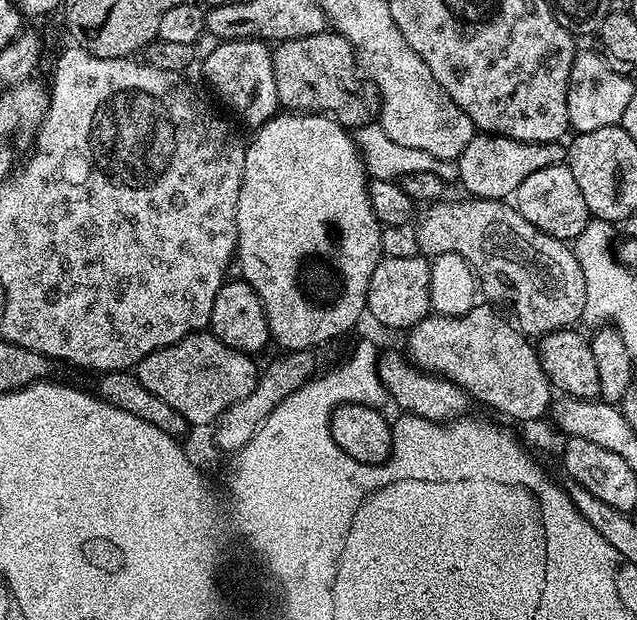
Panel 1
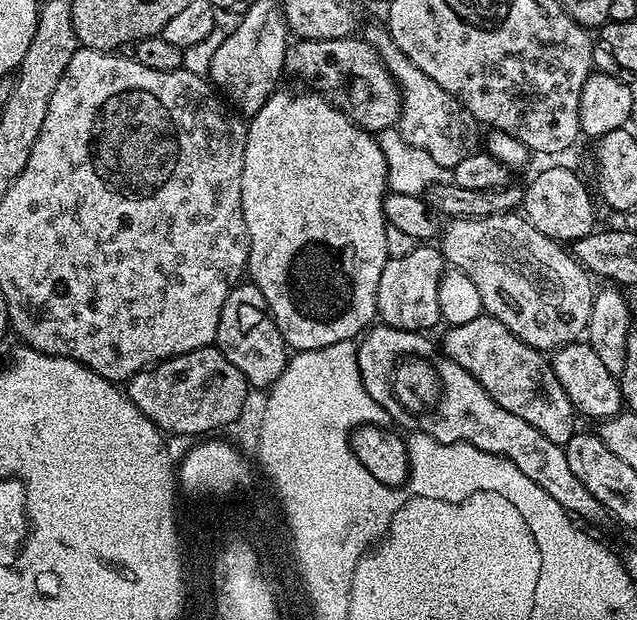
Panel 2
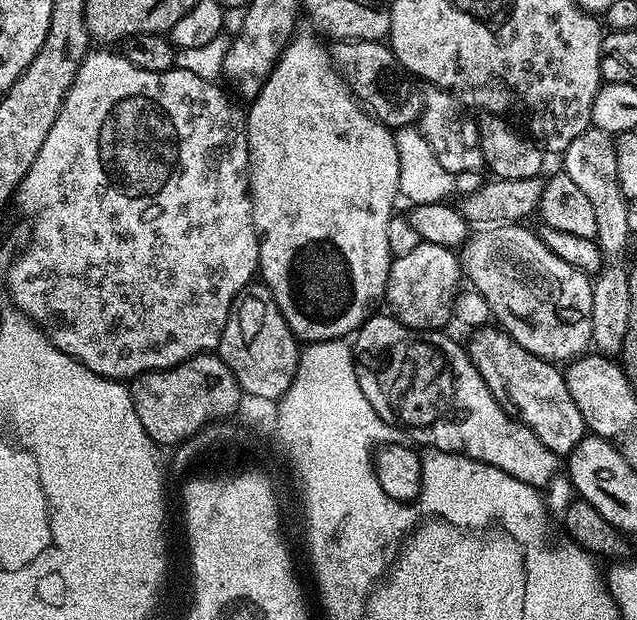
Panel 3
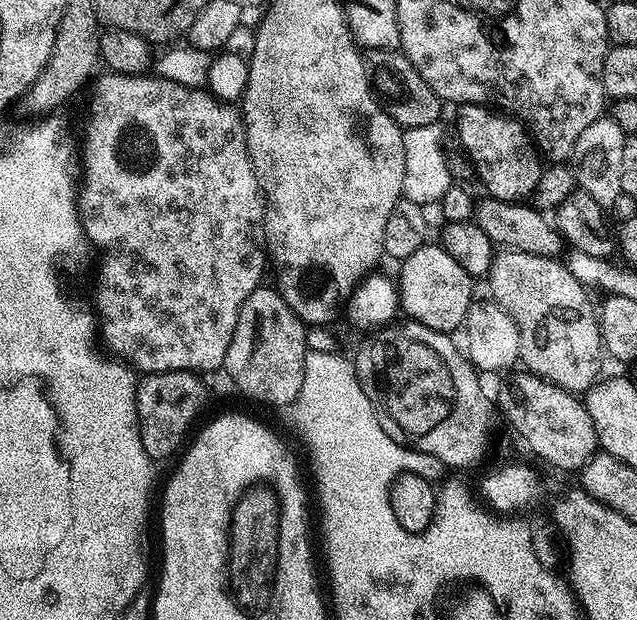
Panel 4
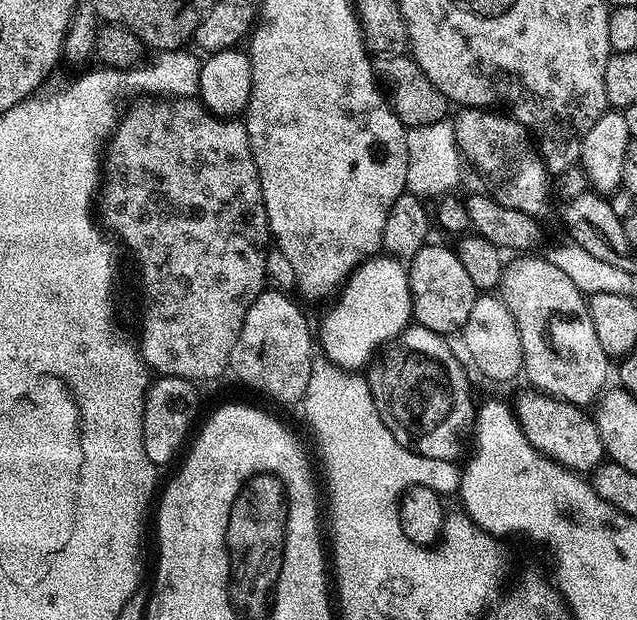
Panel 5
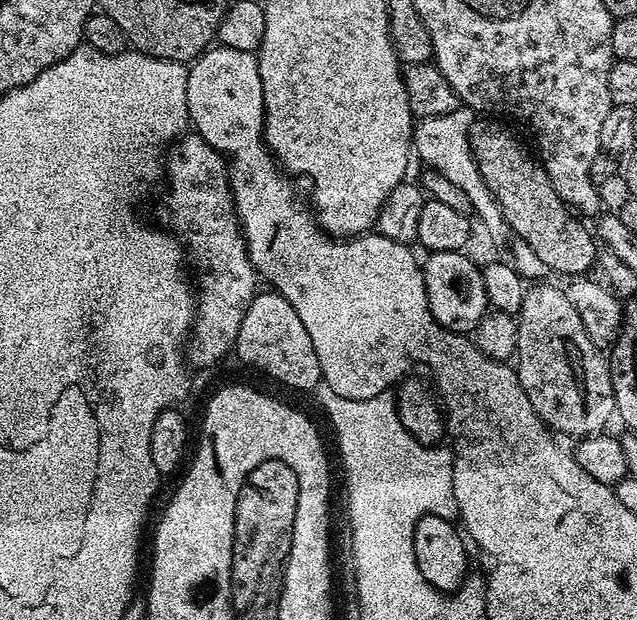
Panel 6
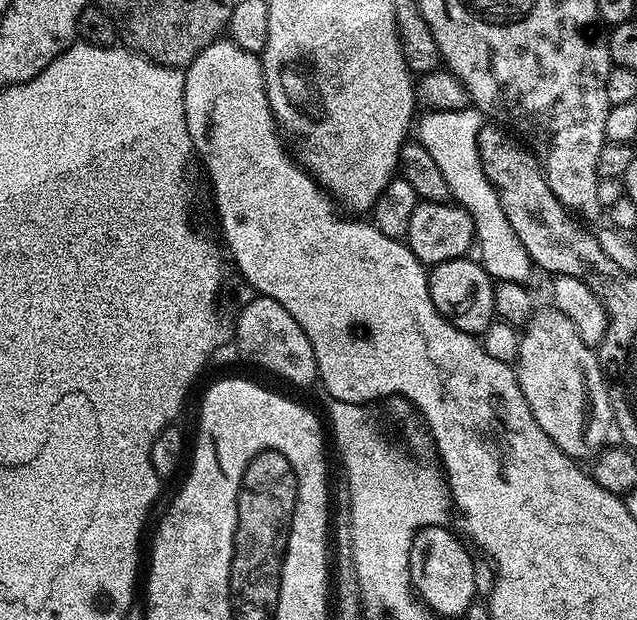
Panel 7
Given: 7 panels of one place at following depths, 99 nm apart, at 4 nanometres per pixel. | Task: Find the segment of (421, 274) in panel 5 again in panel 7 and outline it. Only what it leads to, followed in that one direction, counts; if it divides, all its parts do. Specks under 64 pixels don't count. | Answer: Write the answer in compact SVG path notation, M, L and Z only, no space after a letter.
M461 258L431 265L428 289L434 306L458 330L482 334L494 323L496 316L496 284L479 259Z

